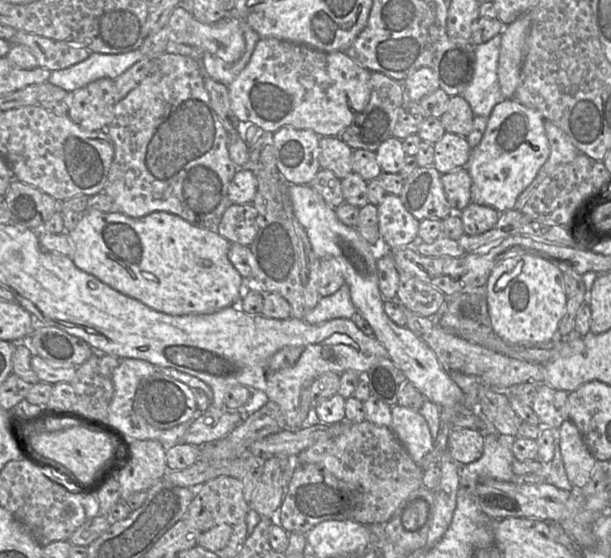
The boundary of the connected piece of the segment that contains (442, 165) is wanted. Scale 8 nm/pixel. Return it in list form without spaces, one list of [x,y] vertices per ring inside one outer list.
[[[446,132],[434,144],[434,167],[440,174],[449,173],[455,169],[466,168],[471,155],[467,137]]]

